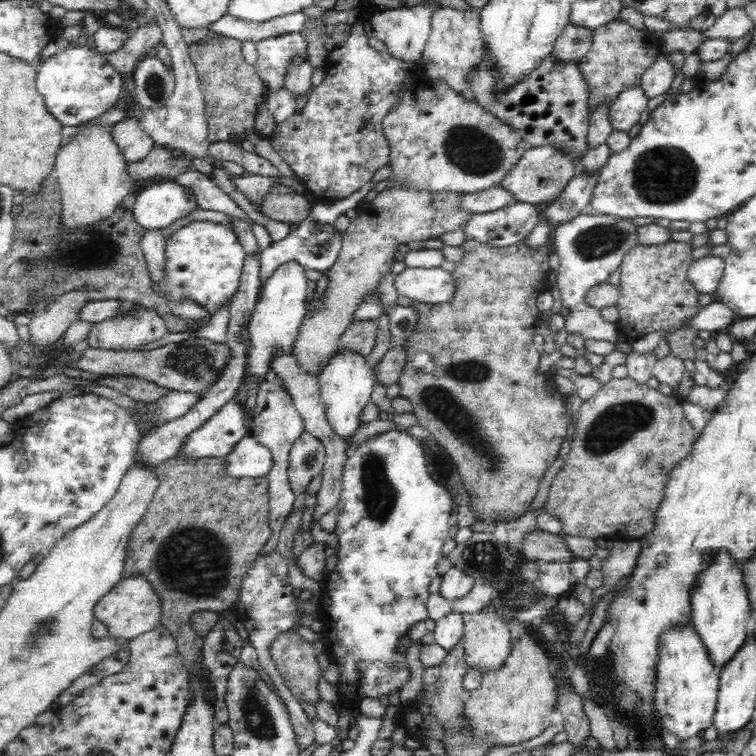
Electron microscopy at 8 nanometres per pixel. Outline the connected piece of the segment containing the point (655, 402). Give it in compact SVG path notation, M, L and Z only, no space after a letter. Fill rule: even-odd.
M629 376L623 379L612 377L606 384L600 386L594 396L582 403L578 421L575 424L574 441L572 442L570 452L566 460L564 460L562 470L554 478L546 499L546 514L550 514L554 519L562 522L561 532L563 536L578 536L593 540L598 538L598 536L602 536L613 541L622 540L626 536L640 539L654 528L654 514L662 501L664 486L667 484L669 473L678 465L678 462L681 462L683 458L691 454L695 439L697 438L692 424L684 416L681 403L682 399L678 395L665 396L660 391L649 388L647 384L640 384Z

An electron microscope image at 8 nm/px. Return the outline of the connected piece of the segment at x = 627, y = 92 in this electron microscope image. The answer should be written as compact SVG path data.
M640 84L627 86L610 105L609 117L613 128L629 132L638 123L640 114L647 108L649 99Z

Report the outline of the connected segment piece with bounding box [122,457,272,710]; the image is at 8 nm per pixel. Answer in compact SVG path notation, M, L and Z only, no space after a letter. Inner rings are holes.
M172 457L165 462L162 462L159 466L156 466L153 470L158 480L158 487L154 490L154 497L151 504L148 506L146 513L142 516L142 519L138 521L138 524L132 530L130 535L128 546L126 547L126 560L122 579L131 577L143 577L146 581L150 582L154 592L158 594L161 602L161 624L163 624L175 638L177 642L177 651L182 657L182 664L186 667L186 670L190 673L190 678L193 680L193 684L197 684L202 693L204 693L204 703L208 707L212 707L216 704L216 693L214 685L211 681L208 669L203 665L203 637L199 637L195 630L191 627L191 616L198 611L212 611L215 613L222 613L223 610L228 609L238 598L238 592L241 590L242 582L245 575L251 568L251 564L258 558L260 552L264 548L264 544L268 542L270 538L270 526L268 525L269 519L269 483L266 477L261 478L234 478L230 477L226 473L226 458L199 458L198 460L191 460L191 458Z

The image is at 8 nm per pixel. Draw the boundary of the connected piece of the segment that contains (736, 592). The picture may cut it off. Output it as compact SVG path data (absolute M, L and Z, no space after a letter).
M720 550L716 560L700 574L691 590L691 623L702 639L714 668L721 670L734 658L746 639L751 636L750 601L743 582L743 572L734 565L727 550Z

